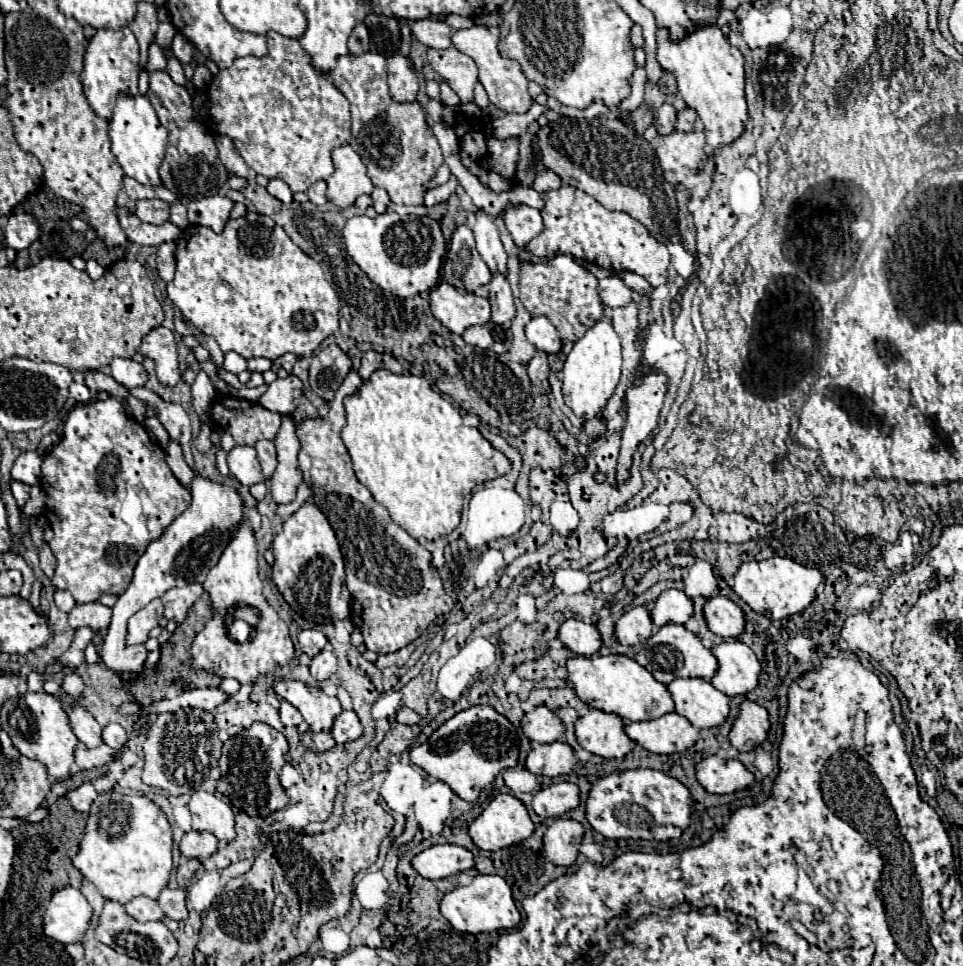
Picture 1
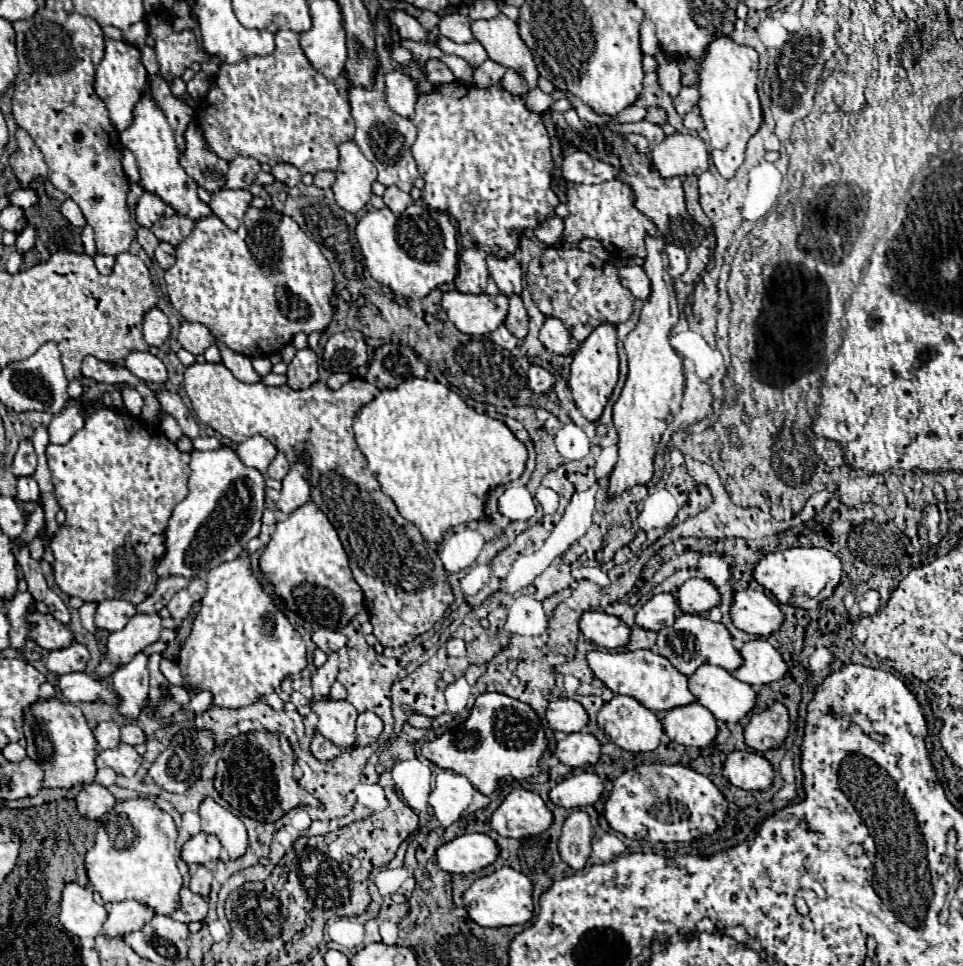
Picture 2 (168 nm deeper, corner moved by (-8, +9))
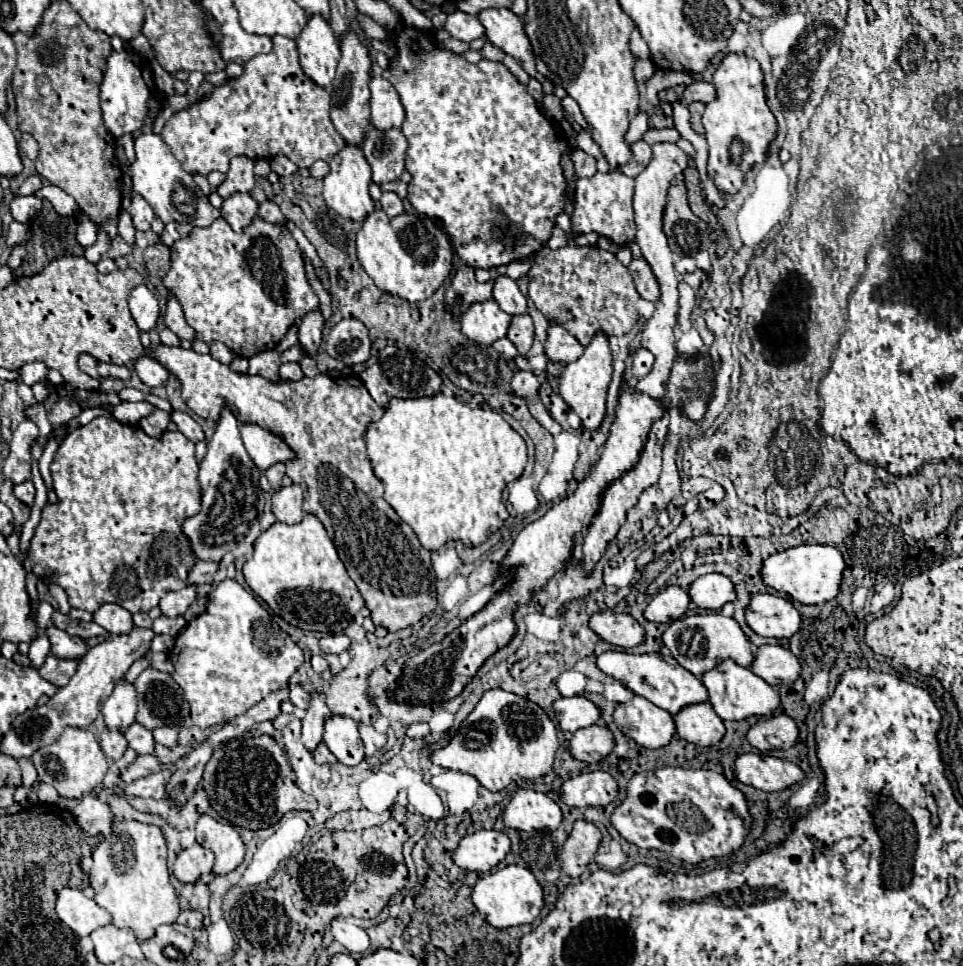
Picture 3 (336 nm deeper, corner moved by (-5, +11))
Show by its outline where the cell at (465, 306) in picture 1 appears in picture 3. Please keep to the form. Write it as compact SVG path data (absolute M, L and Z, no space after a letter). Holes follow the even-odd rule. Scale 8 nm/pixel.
M494 299L482 301L482 303L472 303L460 317L460 325L462 325L462 333L466 337L470 337L472 341L478 341L480 345L490 345L494 343L498 337L504 337L510 325L510 315L504 313L498 303Z

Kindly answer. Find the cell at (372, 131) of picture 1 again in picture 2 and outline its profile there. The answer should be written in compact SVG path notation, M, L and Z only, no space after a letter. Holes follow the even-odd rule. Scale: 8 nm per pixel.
M381 71L377 73L375 85L371 89L351 87L349 89L349 105L351 105L357 133L363 135L363 143L359 143L361 141L359 135L357 135L355 143L363 149L363 155L377 167L377 171L379 171L377 181L383 183L385 187L397 185L401 191L409 193L413 189L413 181L419 175L417 167L415 167L415 159L411 155L411 145L415 143L417 129L411 123L411 119L399 117L387 107L385 95L383 95L383 73Z

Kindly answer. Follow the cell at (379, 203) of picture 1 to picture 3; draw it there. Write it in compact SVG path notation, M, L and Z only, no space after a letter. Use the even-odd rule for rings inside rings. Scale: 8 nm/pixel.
M382 193L380 205L382 205L382 209L386 211L386 215L388 215L388 217L396 217L396 215L404 213L402 199L400 199L396 193Z

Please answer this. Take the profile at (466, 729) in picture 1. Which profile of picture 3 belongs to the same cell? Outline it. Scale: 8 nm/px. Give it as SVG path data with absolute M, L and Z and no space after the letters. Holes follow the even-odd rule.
M490 689L464 719L450 743L432 751L430 761L476 777L488 791L502 791L512 781L546 775L552 769L556 749L556 727L536 703L502 689Z

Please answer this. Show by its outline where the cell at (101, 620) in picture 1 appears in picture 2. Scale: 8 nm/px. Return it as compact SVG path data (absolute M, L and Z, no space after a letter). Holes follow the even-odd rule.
M107 599L97 605L95 613L95 625L97 629L107 629L107 631L121 631L127 621L135 615L135 605L123 599Z

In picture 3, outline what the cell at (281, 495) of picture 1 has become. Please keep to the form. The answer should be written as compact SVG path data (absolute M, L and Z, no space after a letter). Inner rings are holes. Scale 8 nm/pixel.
M292 483L272 495L272 513L282 523L298 523L304 517L302 511L302 487Z

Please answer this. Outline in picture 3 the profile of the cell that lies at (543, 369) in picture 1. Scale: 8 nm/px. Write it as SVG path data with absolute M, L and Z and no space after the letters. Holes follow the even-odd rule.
M516 371L516 375L512 377L512 389L514 395L528 397L540 389L540 381L532 371Z

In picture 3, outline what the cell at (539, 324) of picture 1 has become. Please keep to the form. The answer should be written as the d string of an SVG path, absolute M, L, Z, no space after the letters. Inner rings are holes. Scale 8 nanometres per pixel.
M556 323L550 325L544 347L546 347L546 357L550 361L558 361L562 365L576 361L584 351L584 347L564 327L560 327Z

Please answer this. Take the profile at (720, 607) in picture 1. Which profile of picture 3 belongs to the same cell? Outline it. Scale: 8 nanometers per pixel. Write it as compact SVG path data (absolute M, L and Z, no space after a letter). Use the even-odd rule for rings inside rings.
M770 593L752 595L746 607L748 627L762 637L792 637L800 629L800 615L794 605Z

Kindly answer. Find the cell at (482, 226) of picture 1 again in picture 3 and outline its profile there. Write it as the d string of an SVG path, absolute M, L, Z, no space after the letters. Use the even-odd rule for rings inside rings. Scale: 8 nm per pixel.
M498 275L496 283L494 283L494 299L498 301L500 309L510 313L510 315L518 315L518 313L526 313L526 297L520 293L518 285L514 279L510 279L508 275Z

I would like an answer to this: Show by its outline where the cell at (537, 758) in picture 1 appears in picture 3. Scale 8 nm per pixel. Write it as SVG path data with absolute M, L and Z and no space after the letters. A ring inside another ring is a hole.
M590 725L578 729L568 741L570 755L584 763L600 763L614 747L614 737L604 725Z

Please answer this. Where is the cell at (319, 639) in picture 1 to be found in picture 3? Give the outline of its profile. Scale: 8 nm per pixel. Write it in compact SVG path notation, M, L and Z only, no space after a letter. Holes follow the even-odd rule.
M326 633L320 639L322 653L342 653L350 645L350 639L344 633Z

